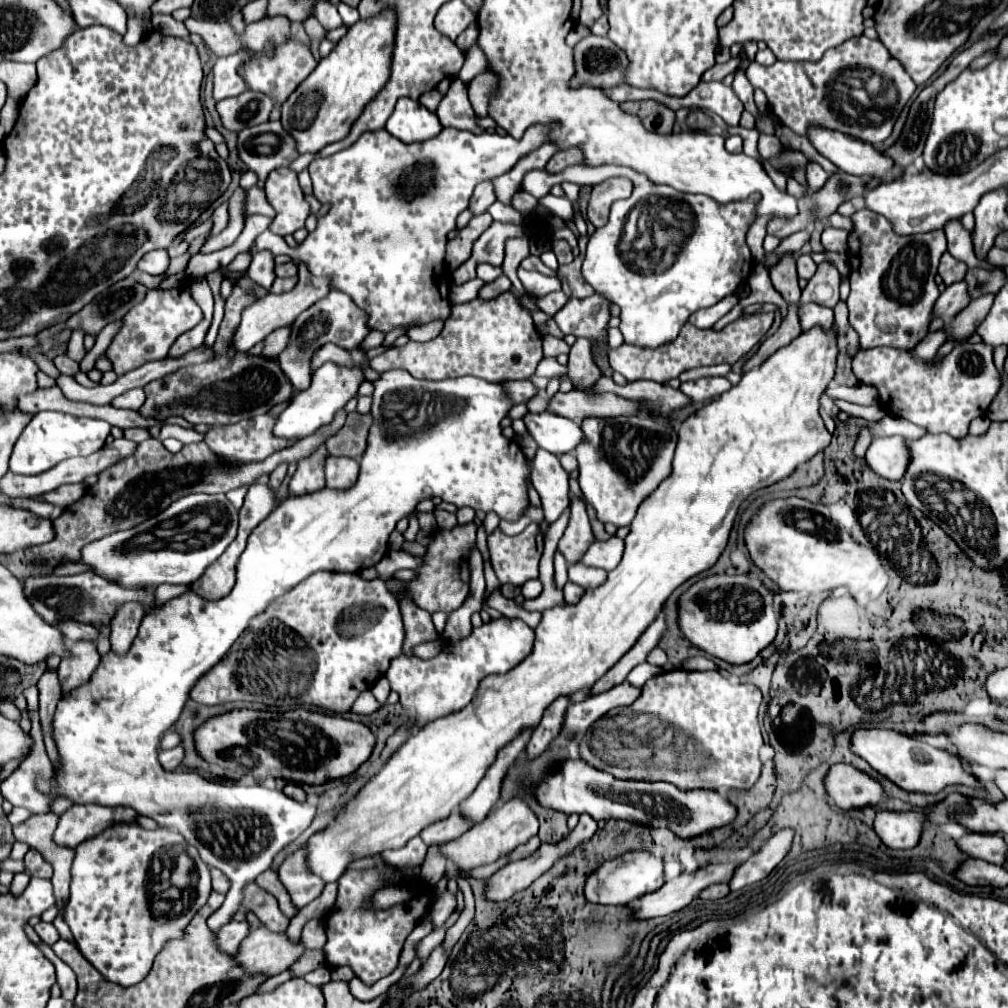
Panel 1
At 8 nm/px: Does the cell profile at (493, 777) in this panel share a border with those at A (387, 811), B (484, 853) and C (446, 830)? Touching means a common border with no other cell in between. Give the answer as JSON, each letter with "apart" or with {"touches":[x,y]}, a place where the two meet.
{"A":{"touches":[492,764]},"B":{"touches":[486,816]},"C":{"touches":[465,816]}}

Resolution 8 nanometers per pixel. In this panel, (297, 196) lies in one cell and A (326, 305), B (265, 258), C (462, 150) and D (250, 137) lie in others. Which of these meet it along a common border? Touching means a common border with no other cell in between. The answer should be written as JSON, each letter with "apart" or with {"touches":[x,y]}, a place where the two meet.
{"A":"apart","B":"apart","C":{"touches":[275,233]},"D":{"touches":[274,170]}}

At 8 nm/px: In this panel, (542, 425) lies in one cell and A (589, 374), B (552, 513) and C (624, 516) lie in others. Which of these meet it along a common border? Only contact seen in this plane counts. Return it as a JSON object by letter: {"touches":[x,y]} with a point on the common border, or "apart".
{"A":"apart","B":{"touches":[549,451]},"C":{"touches":[582,435]}}

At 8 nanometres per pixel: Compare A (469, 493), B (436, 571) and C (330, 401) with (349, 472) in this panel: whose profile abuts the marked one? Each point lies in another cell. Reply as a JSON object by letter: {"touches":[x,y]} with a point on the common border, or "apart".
{"A":{"touches":[348,486]},"B":"apart","C":"apart"}

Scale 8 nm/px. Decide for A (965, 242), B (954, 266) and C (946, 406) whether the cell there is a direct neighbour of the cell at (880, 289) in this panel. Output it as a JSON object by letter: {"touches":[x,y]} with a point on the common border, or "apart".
{"A":{"touches":[945,238]},"B":{"touches":[939,261]},"C":{"touches":[887,346]}}

